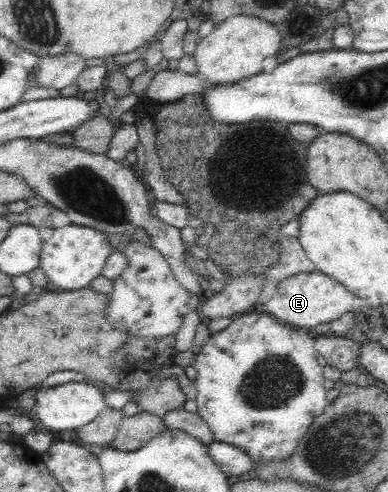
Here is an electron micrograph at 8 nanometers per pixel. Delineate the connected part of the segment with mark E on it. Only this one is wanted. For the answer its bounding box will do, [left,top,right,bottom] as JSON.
[260,270,355,330]

